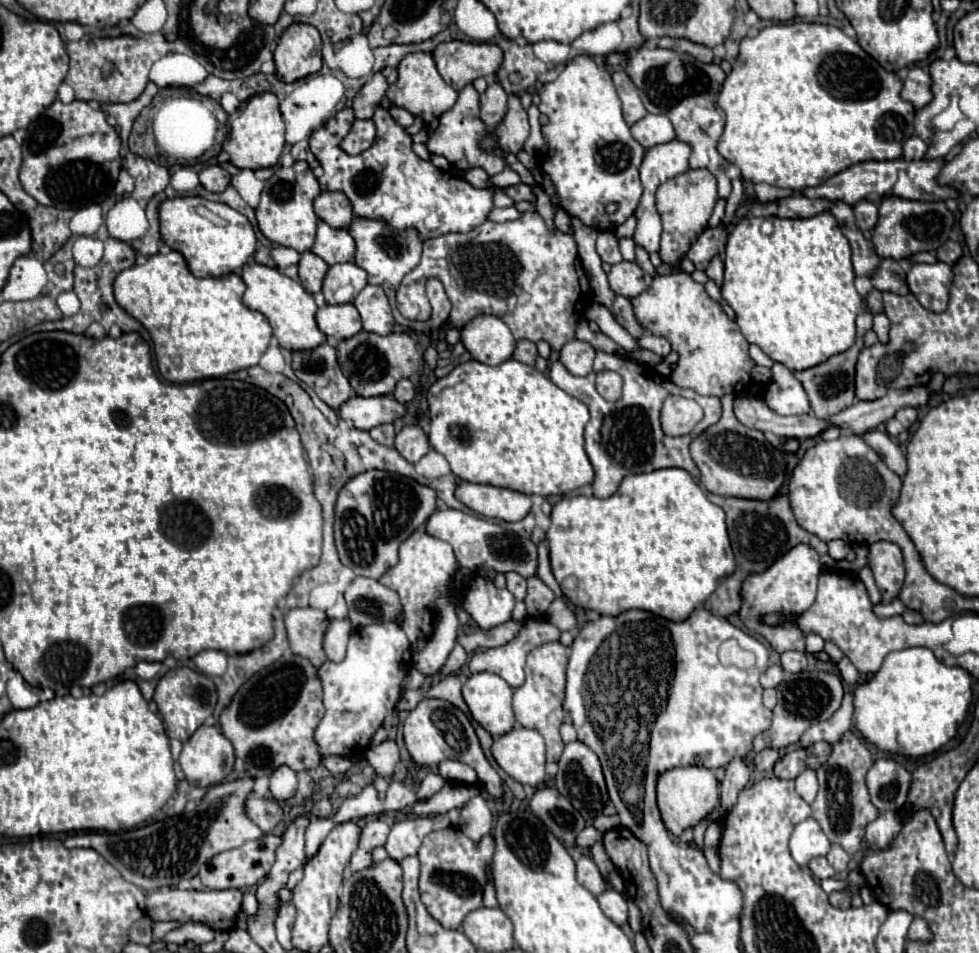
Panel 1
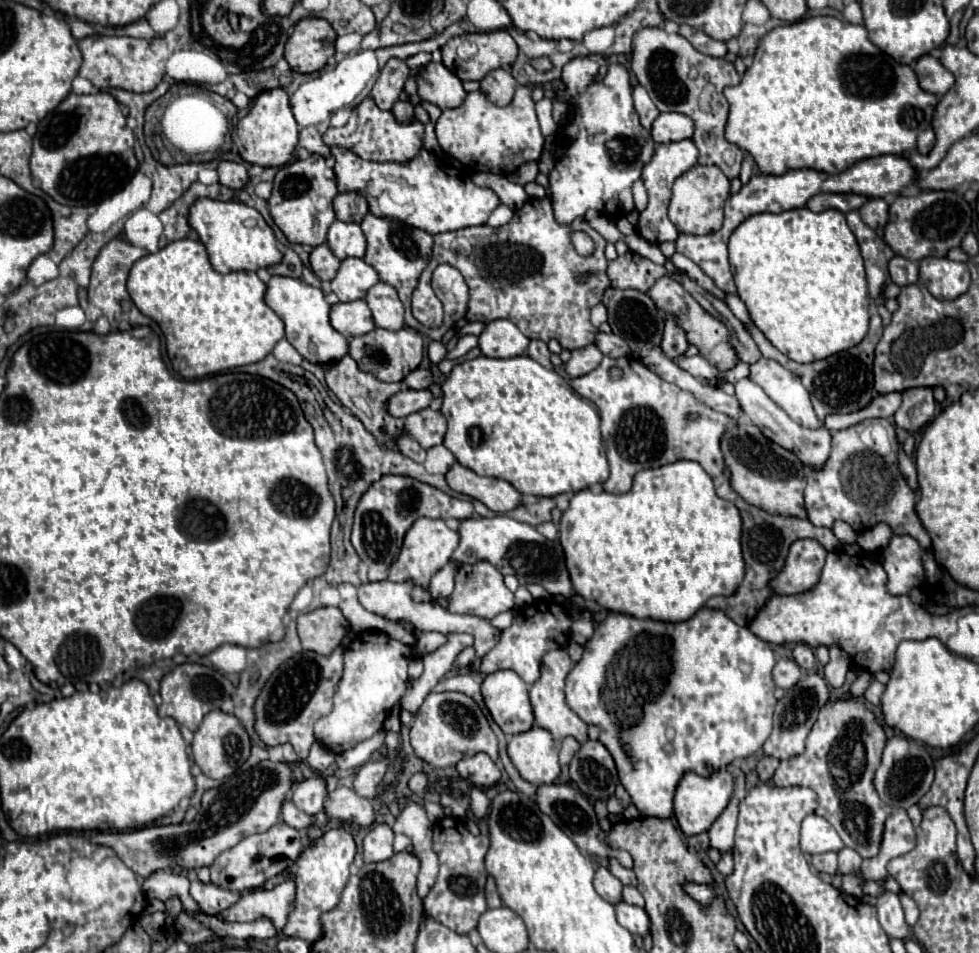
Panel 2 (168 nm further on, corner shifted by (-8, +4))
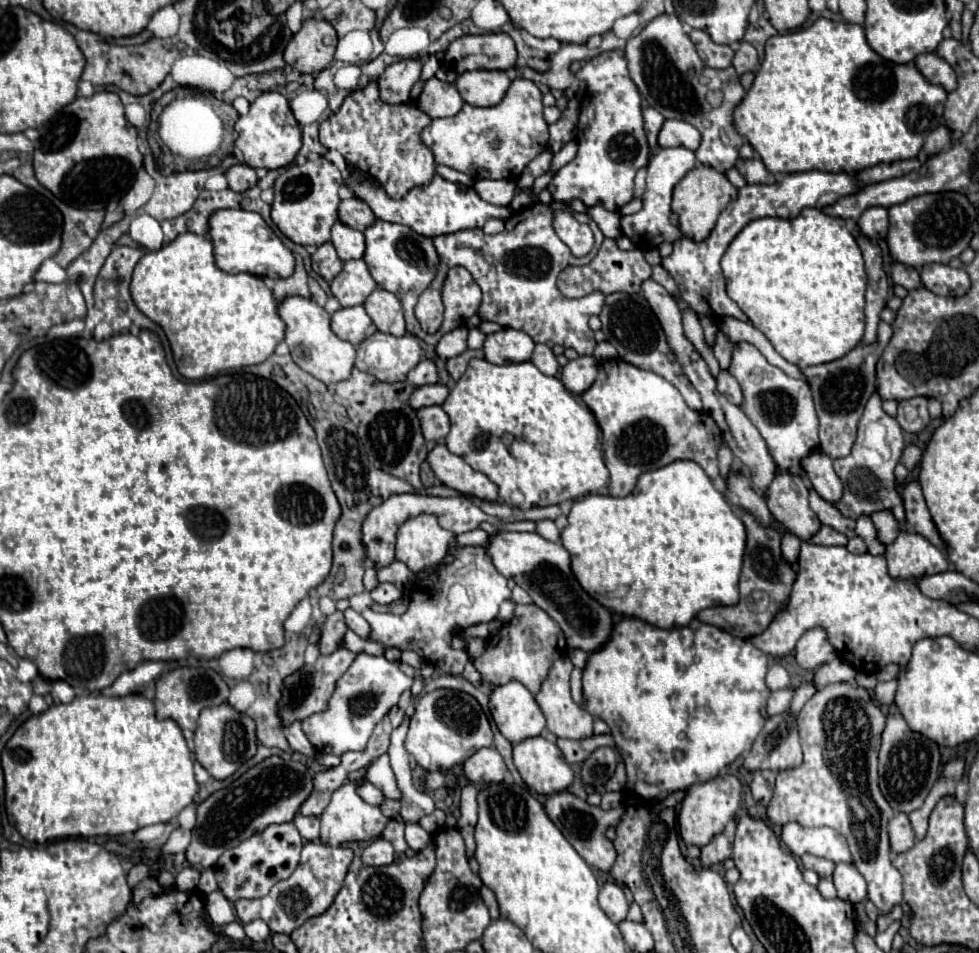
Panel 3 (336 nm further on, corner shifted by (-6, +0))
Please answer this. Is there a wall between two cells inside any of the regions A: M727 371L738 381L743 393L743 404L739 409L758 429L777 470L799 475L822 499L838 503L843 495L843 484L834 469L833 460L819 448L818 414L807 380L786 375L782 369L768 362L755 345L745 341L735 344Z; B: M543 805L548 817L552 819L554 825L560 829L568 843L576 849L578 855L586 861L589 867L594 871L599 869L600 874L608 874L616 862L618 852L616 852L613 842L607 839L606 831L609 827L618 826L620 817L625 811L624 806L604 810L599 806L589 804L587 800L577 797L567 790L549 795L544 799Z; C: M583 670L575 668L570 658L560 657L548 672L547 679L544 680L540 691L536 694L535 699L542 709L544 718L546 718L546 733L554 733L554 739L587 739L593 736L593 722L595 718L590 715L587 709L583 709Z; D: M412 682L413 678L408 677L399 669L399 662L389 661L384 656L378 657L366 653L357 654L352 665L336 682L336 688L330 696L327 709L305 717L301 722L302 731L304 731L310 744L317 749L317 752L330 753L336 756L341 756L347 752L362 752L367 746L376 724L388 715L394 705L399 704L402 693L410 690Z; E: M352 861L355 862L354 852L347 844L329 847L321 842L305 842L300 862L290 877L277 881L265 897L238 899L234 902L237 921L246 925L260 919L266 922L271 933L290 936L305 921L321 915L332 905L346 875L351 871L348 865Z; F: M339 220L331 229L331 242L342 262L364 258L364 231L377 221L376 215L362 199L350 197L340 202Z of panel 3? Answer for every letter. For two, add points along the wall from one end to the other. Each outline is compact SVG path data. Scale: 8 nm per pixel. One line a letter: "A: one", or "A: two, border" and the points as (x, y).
A: two, border (818, 448), (816, 447), (800, 463), (808, 477), (809, 484)
B: one
C: two, border (574, 667), (570, 673), (570, 696), (580, 706)
D: one
E: one
F: two, border (339, 220), (351, 226), (363, 232)

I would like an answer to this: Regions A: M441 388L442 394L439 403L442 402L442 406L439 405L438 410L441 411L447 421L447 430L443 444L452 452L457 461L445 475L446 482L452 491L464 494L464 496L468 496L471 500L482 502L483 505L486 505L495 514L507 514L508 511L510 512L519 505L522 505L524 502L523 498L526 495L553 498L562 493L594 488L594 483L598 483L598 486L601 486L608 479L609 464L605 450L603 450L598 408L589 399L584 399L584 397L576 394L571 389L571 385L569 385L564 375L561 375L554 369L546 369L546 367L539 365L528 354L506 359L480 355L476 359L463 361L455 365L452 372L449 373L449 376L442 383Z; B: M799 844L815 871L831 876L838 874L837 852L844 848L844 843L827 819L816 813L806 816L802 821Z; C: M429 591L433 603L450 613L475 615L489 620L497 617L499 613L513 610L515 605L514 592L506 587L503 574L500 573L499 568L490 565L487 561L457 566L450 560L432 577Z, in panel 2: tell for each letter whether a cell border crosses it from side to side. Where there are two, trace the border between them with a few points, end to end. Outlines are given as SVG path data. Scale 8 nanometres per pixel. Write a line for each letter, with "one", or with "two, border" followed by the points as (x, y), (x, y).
A: two, border (456, 462), (480, 475), (494, 476), (507, 480), (523, 497)
B: two, border (836, 852), (827, 851), (808, 857)
C: two, border (459, 566), (454, 577), (454, 588), (448, 598), (447, 608)

